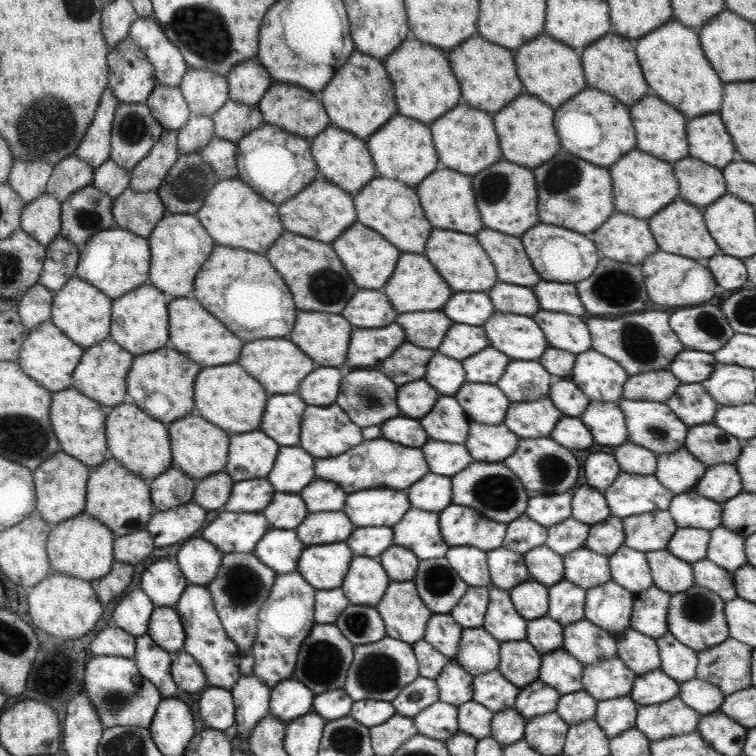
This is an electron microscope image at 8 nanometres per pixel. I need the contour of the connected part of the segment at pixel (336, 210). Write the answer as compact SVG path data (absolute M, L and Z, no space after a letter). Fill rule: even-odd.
M320 175L295 196L291 196L276 207L283 230L327 245L333 243L347 226L356 221L352 196Z

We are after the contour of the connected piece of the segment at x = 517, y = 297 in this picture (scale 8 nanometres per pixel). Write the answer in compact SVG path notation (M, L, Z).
M496 282L486 293L495 312L531 316L540 310L537 298L530 287Z

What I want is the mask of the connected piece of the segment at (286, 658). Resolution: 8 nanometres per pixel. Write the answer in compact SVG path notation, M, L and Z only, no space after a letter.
M296 570L276 574L267 600L257 610L257 634L249 650L253 655L251 673L260 677L270 689L292 675L300 643L314 625L312 615L315 592Z

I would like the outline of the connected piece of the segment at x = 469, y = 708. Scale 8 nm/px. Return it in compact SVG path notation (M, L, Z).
M471 700L457 707L458 731L476 740L490 737L490 722L493 713Z

